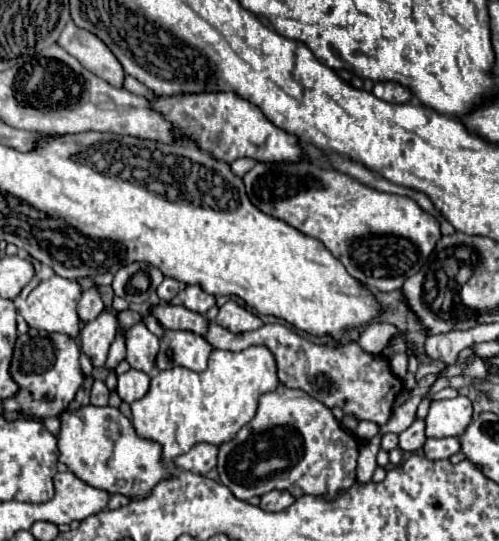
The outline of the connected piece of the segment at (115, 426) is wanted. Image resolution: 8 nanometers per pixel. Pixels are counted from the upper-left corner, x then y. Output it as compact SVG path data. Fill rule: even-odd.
M88 404L88 408L80 408L80 412L64 410L62 414L58 414L58 420L58 460L66 464L68 470L74 472L80 480L94 488L106 490L108 494L120 492L130 500L140 500L150 496L152 488L158 482L170 480L174 476L174 472L162 460L162 446L158 442L140 438L134 432L132 422L124 414L120 414L118 408ZM118 478L126 482L124 488L116 486Z

